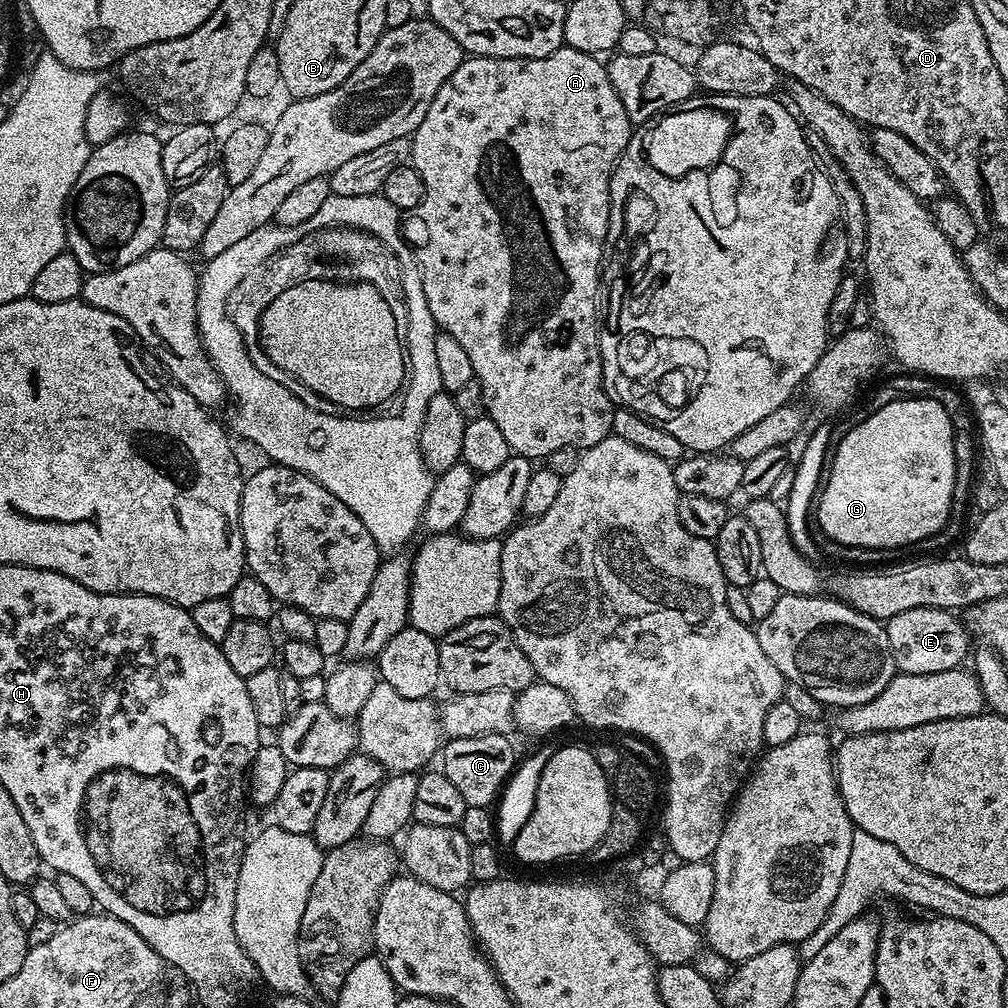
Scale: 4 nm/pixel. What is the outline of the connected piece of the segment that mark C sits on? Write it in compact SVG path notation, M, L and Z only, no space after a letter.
M490 734L489 736L448 740L443 745L442 771L444 776L450 778L450 783L457 788L458 794L462 794L469 808L474 806L487 808L497 803L504 785L518 764L518 757L516 758L516 752L512 749L510 741L508 736Z

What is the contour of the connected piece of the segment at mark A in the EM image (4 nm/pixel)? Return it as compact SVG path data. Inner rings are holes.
M567 46L554 50L552 56L546 58L490 58L489 56L468 56L442 82L438 94L430 102L430 110L426 110L426 118L416 127L410 139L412 142L411 165L422 174L424 183L424 197L419 206L414 210L414 214L409 215L402 224L402 235L413 249L414 259L420 270L422 286L426 294L426 302L430 306L430 314L434 318L437 329L446 334L450 334L461 343L466 349L466 354L470 358L470 366L474 366L474 379L482 386L484 395L484 410L486 415L498 425L498 430L506 437L506 442L512 447L513 453L518 456L525 456L527 460L533 462L543 461L554 450L563 448L575 448L583 450L602 442L609 436L612 430L612 414L614 411L613 401L610 399L608 390L604 386L604 366L600 358L600 340L596 336L596 295L600 292L600 259L606 256L606 234L608 233L608 219L610 218L610 182L612 181L612 171L616 169L616 163L620 161L620 155L626 150L634 131L632 119L626 114L626 106L622 106L622 98L614 90L614 86L608 77L608 69L603 63L599 64L597 57L591 52L579 52Z

